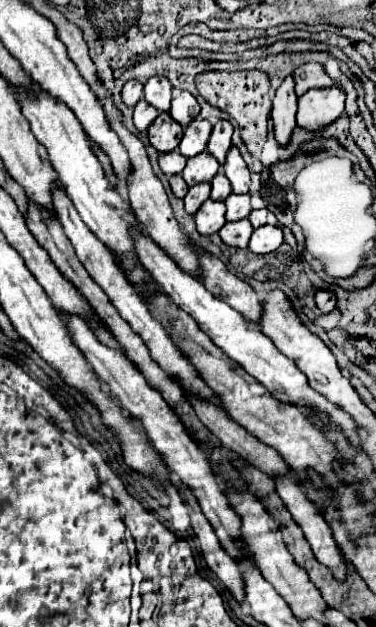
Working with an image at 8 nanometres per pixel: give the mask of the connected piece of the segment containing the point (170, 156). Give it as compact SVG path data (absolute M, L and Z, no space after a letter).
M179 150L159 154L159 166L161 166L161 170L163 170L163 174L167 178L175 176L175 174L181 174L183 168L185 168L185 164L187 164L187 158Z

